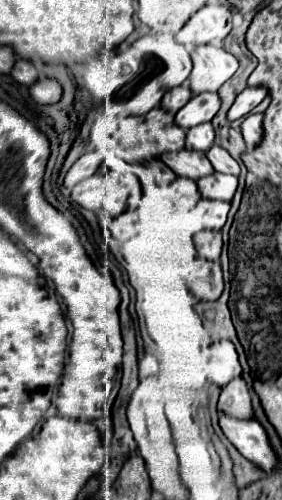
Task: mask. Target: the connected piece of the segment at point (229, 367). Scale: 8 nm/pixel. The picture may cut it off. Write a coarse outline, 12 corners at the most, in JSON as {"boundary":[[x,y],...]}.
{"boundary":[[234,343],[210,345],[208,381],[224,385],[242,373]]}

